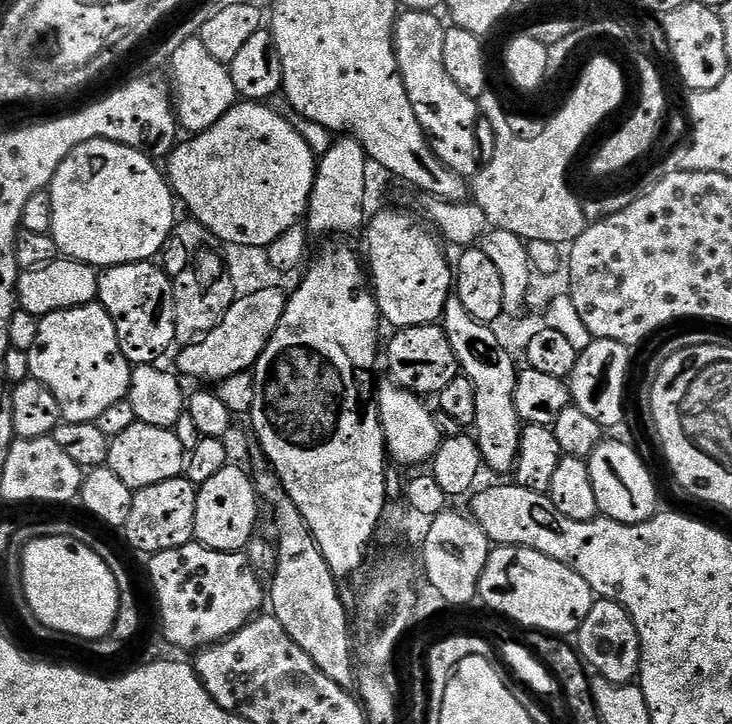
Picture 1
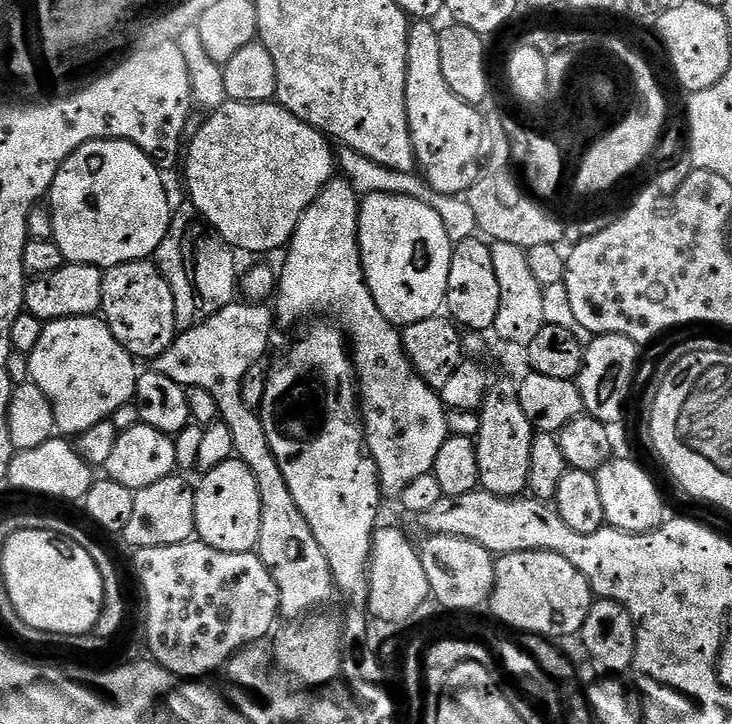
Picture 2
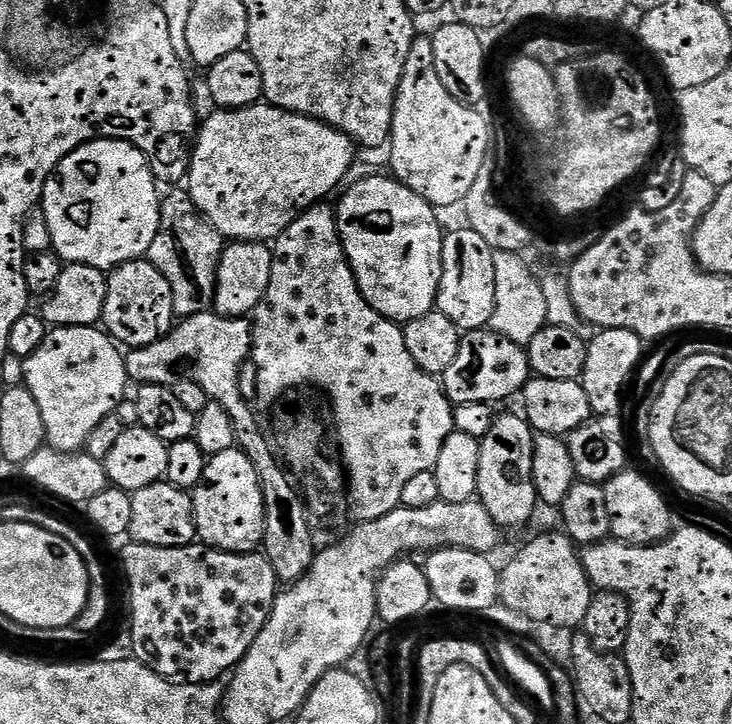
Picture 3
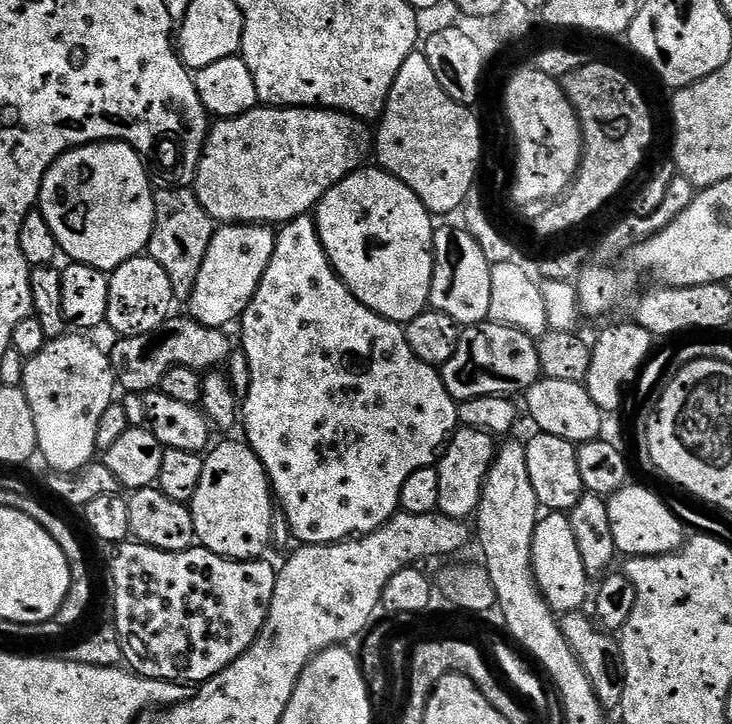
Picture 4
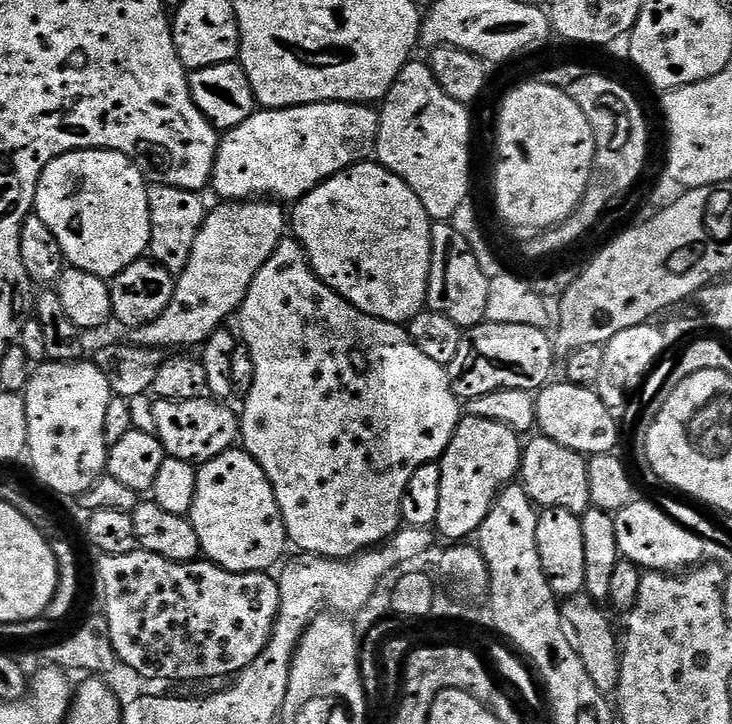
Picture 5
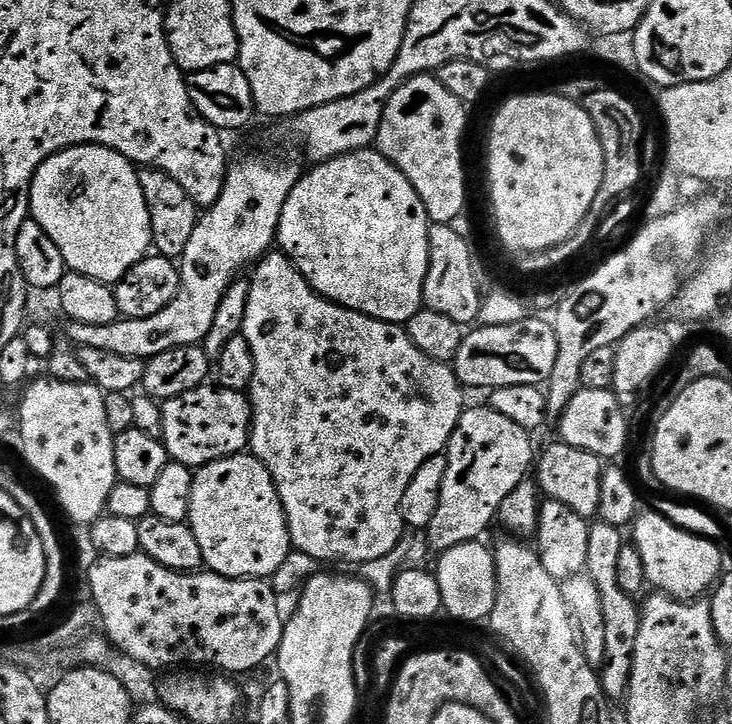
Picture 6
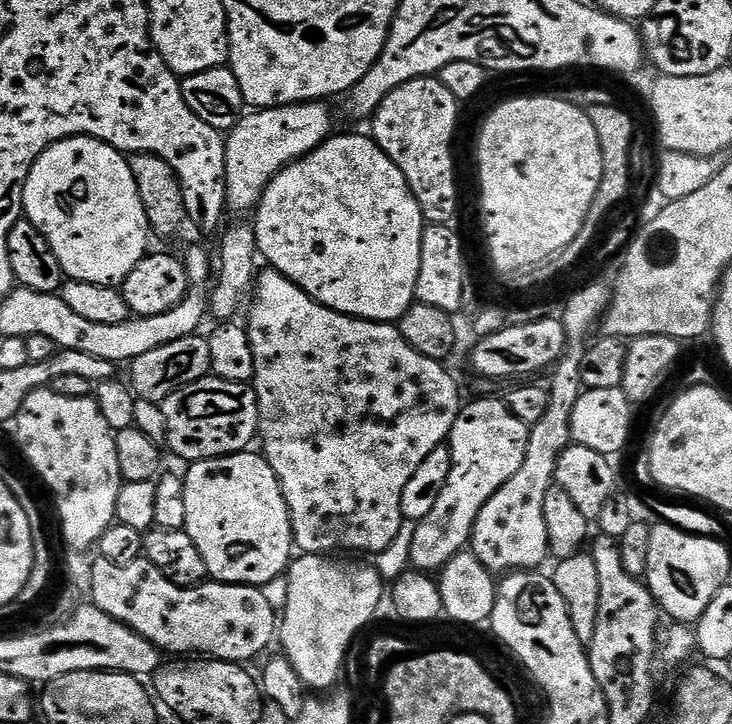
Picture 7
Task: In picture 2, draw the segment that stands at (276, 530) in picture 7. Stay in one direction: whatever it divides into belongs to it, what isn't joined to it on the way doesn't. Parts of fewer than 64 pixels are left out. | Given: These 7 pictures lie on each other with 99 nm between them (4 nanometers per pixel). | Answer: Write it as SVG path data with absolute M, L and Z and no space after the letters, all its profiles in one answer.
M238 459L222 462L222 466L214 466L214 470L203 473L199 477L200 484L196 489L196 536L205 544L214 546L214 550L223 552L250 552L258 542L258 530L262 522L262 502L258 498L258 482L254 482L254 474Z

